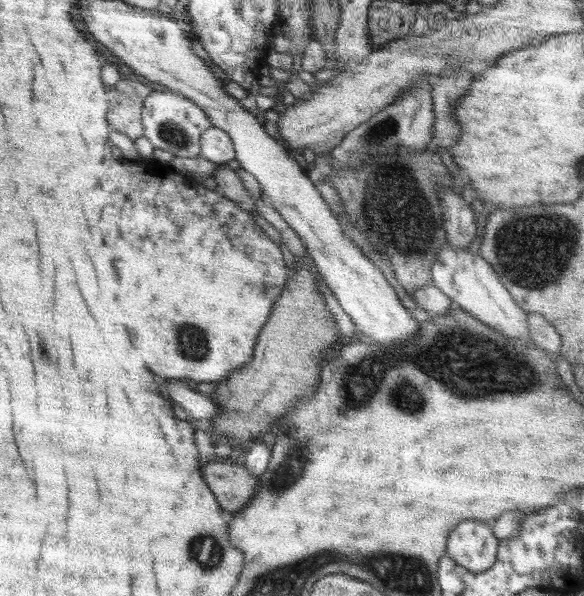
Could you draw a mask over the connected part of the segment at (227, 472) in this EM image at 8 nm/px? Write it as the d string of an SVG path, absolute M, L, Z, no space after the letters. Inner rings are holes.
M209 461L202 467L202 477L215 495L218 505L229 516L242 510L256 494L258 476L252 475L244 463Z

